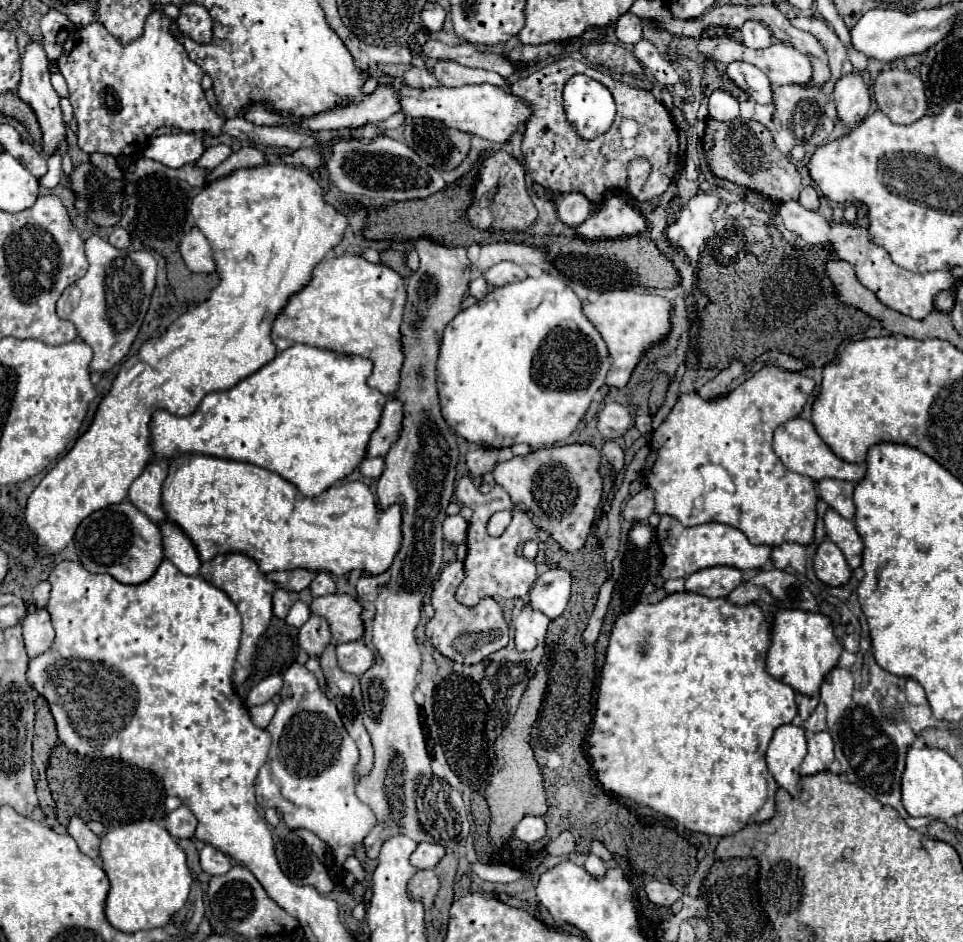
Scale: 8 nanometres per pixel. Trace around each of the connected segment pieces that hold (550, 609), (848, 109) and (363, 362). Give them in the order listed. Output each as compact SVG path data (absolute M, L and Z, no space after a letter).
M548 569L542 573L534 587L530 589L530 605L548 615L548 619L556 619L564 613L570 601L572 577L564 569Z
M856 71L846 73L836 81L834 99L836 99L836 109L838 109L840 121L844 121L850 127L858 125L870 109L868 85L864 83L862 75Z
M292 345L232 389L206 395L194 415L176 417L168 411L156 411L150 423L154 455L172 457L178 453L206 453L252 463L278 473L282 479L296 485L302 495L316 497L324 489L346 479L366 457L368 439L372 437L372 431L376 431L380 411L386 403L386 395L368 387L368 375L372 375L370 359L310 345Z

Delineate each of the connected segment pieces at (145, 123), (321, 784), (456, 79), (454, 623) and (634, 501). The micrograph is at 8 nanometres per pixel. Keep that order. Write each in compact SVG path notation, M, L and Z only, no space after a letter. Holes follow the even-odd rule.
M154 9L144 23L144 33L134 39L128 45L122 45L116 37L112 37L102 23L90 23L88 27L82 27L74 31L66 43L62 53L62 75L68 83L70 91L70 103L74 107L74 117L78 121L78 145L84 153L106 153L106 155L138 155L144 151L144 147L150 141L150 135L160 127L176 127L182 131L192 133L208 133L212 137L218 137L224 125L224 119L220 119L208 105L204 91L200 87L200 81L204 77L204 71L192 63L184 51L184 47L170 35L168 31L168 17ZM104 95L112 95L116 99L114 107L108 107L104 103Z
M294 663L288 667L288 671L284 673L284 685L280 689L280 695L282 695L282 703L278 705L276 715L266 727L266 731L272 737L272 747L268 755L270 773L262 773L260 781L256 781L256 799L264 809L266 807L280 809L282 819L288 827L292 829L302 827L316 833L330 847L334 855L336 865L330 871L330 875L334 877L342 869L344 859L354 853L354 847L362 843L366 833L376 825L376 819L370 807L360 803L354 791L354 785L356 785L354 767L358 763L358 749L340 721L336 705L326 697L314 673L308 671L304 665Z
M438 61L434 65L434 77L442 87L462 87L468 83L492 83L498 87L506 87L506 79L494 71L470 69L452 61Z
M454 561L444 567L440 579L436 581L432 589L432 607L436 609L436 615L428 621L426 637L434 645L436 651L440 651L444 657L458 661L458 663L480 663L490 653L500 651L508 645L508 623L504 621L502 609L494 599L482 599L476 607L468 609L460 603L456 603L454 593L458 585L464 579L464 565L462 561Z
M638 493L624 507L626 521L644 521L654 511L654 493Z

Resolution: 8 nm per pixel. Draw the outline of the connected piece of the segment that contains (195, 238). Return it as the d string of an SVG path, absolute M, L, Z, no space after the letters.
M192 227L188 233L184 233L184 237L180 241L180 253L190 271L194 271L194 273L212 273L214 271L210 243L198 227Z

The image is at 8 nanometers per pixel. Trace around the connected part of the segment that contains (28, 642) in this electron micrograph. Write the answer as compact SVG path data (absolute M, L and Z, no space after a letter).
M32 609L22 623L22 629L24 629L26 653L30 659L34 659L36 655L42 655L44 651L48 651L52 647L54 629L52 629L48 611Z

